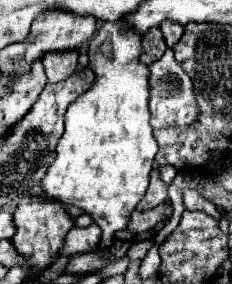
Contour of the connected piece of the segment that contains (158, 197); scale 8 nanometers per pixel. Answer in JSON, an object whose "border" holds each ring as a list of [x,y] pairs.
{"border":[[[155,167],[151,171],[149,189],[147,189],[145,197],[141,199],[141,203],[137,205],[137,211],[149,211],[149,209],[161,205],[165,199],[167,199],[167,185],[163,185],[163,179],[159,177],[159,169]]]}

